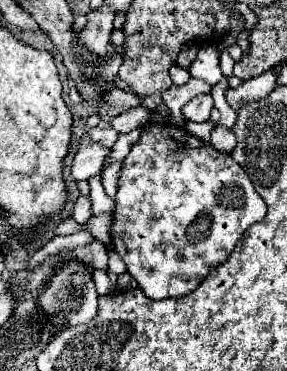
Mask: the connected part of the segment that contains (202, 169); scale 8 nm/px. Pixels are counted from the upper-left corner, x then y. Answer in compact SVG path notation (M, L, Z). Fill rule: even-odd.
M150 123L142 127L140 141L132 147L120 169L112 243L146 297L182 297L194 291L212 269L226 263L244 231L264 215L266 205L262 197L254 191L246 171L230 155L212 149L210 143L192 137L176 125Z

